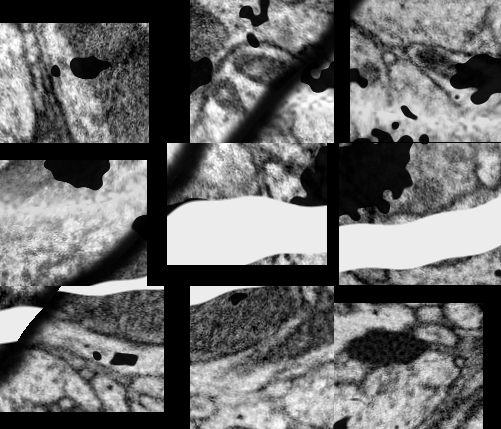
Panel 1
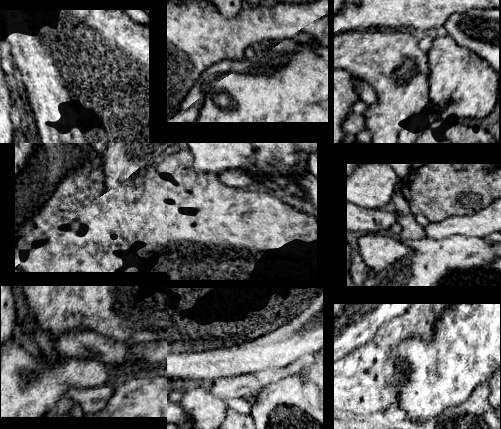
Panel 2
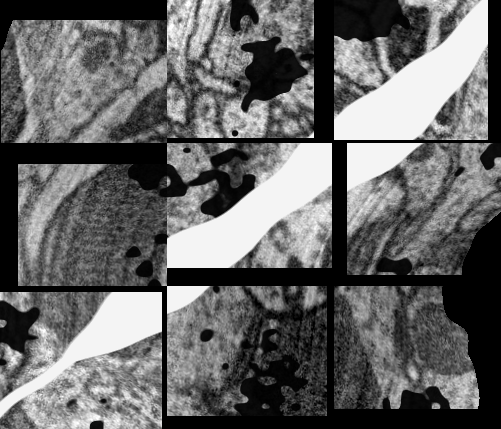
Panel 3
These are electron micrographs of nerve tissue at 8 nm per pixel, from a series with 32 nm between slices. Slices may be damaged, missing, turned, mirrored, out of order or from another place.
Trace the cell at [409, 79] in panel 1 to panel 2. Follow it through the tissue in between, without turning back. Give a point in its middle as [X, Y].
[457, 79]

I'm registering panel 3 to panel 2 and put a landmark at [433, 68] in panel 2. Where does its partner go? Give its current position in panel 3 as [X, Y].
[352, 78]

